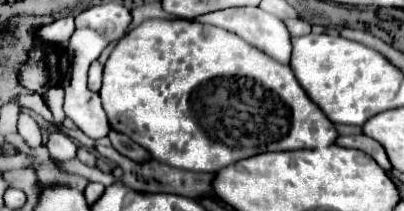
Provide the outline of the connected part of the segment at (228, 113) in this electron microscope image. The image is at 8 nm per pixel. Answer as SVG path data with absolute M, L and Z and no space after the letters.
M151 18L133 28L125 38L117 42L113 52L109 54L105 68L103 68L103 86L99 90L99 96L103 100L103 110L109 118L109 124L113 130L123 132L129 136L133 142L143 146L157 162L163 162L173 168L187 168L193 172L219 172L221 168L243 160L243 152L249 156L265 154L265 152L281 152L281 150L303 150L303 148L321 148L321 146L331 146L335 144L335 138L339 138L337 128L333 122L327 120L323 110L305 94L301 84L297 82L291 66L279 64L277 60L269 58L255 46L247 44L239 36L211 26L211 24L201 24L201 22L191 22L191 20L181 20L181 18Z

